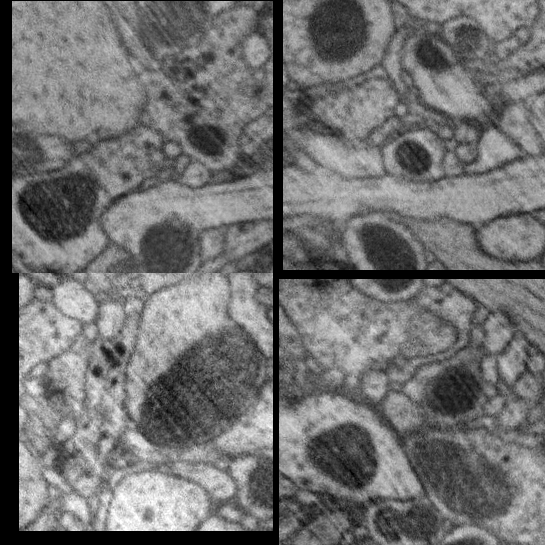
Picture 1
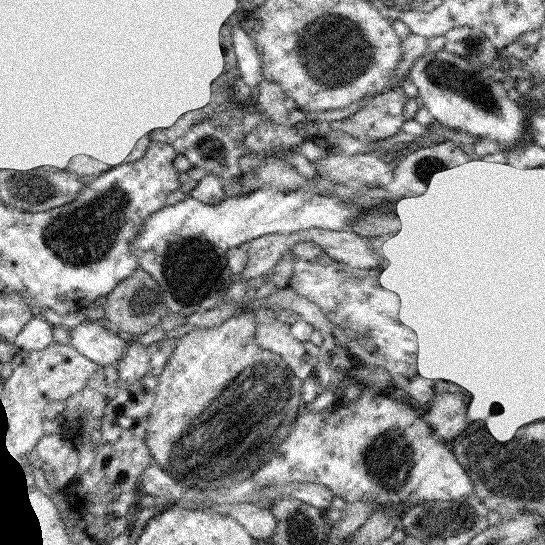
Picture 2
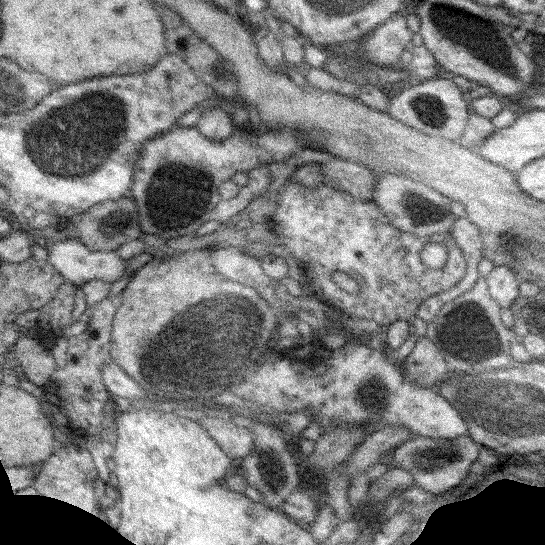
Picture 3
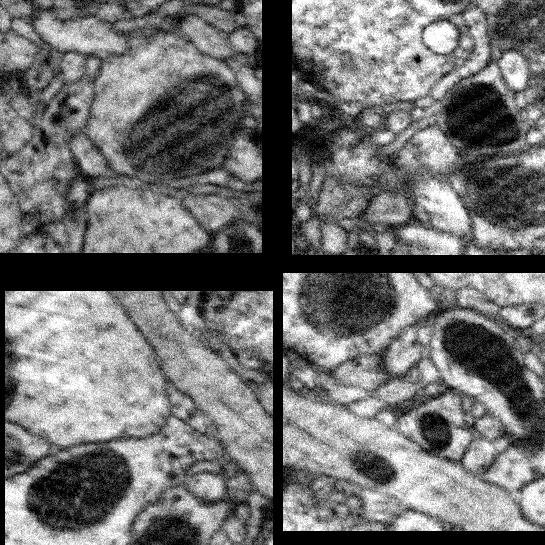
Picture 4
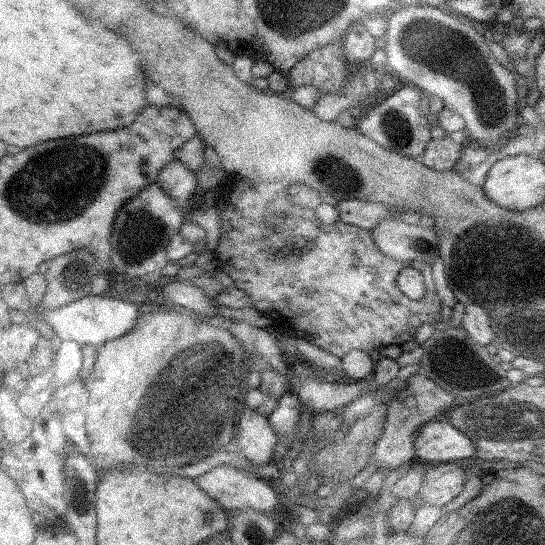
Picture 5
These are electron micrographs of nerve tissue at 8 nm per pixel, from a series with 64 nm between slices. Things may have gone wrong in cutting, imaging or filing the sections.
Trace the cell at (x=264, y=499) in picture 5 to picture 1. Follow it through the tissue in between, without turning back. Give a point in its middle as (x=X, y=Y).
(x=218, y=483)

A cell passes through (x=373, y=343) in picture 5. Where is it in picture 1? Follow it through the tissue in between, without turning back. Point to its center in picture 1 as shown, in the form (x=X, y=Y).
(x=344, y=331)

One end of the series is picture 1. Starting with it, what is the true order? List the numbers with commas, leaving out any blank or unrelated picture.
1, 2, 3, 4, 5

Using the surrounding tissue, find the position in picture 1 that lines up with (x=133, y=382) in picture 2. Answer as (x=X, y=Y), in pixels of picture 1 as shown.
(x=107, y=342)

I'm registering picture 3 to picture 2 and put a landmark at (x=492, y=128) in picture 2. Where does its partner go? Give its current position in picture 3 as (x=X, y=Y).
(x=492, y=74)

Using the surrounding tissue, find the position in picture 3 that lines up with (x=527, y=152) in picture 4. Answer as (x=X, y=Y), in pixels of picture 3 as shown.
(x=518, y=368)

